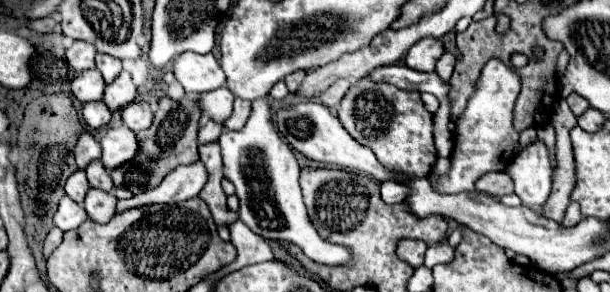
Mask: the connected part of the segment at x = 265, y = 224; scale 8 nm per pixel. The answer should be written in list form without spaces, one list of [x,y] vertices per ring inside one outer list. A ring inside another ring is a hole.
[[[268,97],[252,103],[252,115],[240,131],[224,131],[218,139],[222,149],[224,179],[234,183],[236,197],[240,199],[240,221],[264,239],[286,239],[296,243],[306,257],[324,265],[338,265],[350,261],[350,251],[342,245],[322,241],[314,225],[306,217],[306,207],[300,193],[300,167],[292,149],[280,139],[272,115]]]

